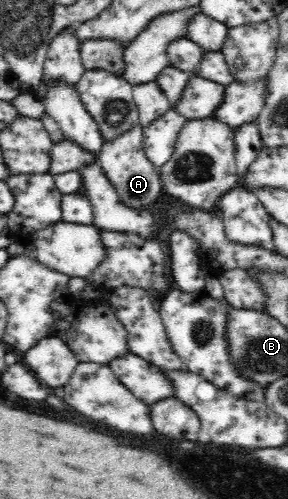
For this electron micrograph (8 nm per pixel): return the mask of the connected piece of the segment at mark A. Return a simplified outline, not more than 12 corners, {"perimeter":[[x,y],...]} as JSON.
{"perimeter":[[143,127],[105,141],[97,165],[120,200],[146,208],[164,194]]}

